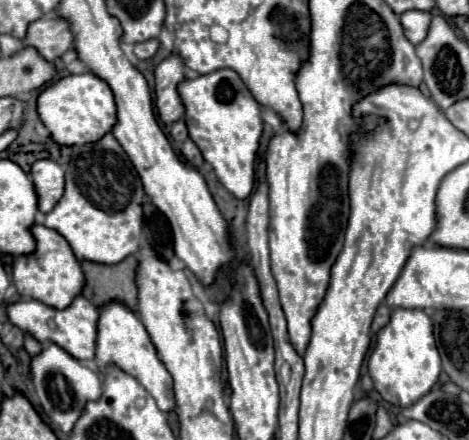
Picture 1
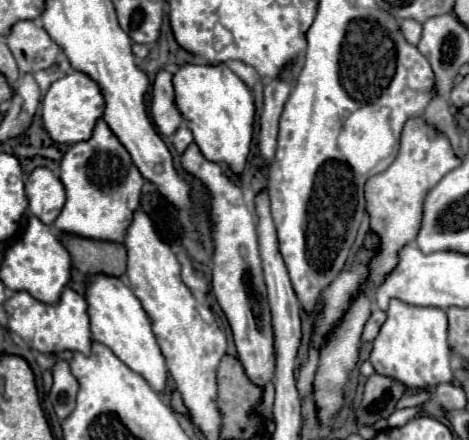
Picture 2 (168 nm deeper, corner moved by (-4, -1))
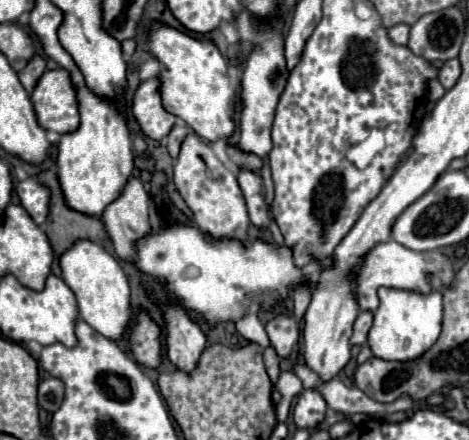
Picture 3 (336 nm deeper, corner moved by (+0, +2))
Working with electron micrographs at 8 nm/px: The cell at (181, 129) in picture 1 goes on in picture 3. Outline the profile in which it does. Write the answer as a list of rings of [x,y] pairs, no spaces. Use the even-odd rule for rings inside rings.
[[[175,126],[171,132],[169,132],[169,142],[167,142],[167,148],[169,148],[169,154],[171,158],[177,158],[179,154],[179,148],[181,148],[181,142],[185,140],[185,136],[189,134],[189,128],[187,126]]]

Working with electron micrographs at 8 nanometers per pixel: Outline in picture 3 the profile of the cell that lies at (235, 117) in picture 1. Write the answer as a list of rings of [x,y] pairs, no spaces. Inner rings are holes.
[[[153,24],[151,26],[151,38],[149,38],[153,56],[159,60],[161,66],[161,98],[167,112],[179,116],[185,120],[185,124],[205,142],[213,144],[223,138],[231,138],[235,134],[235,90],[229,82],[229,66],[227,60],[221,56],[215,44],[197,40],[185,32],[179,32],[175,28],[169,28],[165,24]]]

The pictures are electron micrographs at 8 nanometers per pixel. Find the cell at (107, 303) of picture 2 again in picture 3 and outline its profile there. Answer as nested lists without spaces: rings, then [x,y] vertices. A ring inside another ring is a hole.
[[[81,240],[59,258],[59,266],[63,272],[63,280],[77,298],[81,318],[101,336],[113,342],[121,340],[127,334],[127,328],[133,320],[133,308],[131,308],[129,282],[119,262],[111,254],[107,254],[101,244]]]

